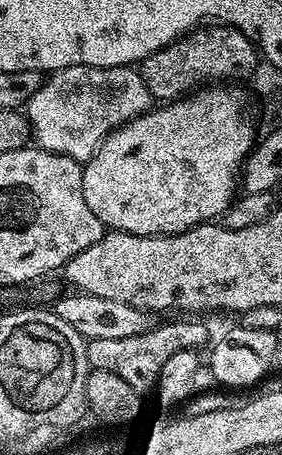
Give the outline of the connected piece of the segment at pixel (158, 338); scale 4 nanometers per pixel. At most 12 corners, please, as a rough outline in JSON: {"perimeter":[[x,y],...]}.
{"perimeter":[[166,323],[85,344],[93,370],[141,392],[172,353],[197,348],[202,323]]}

